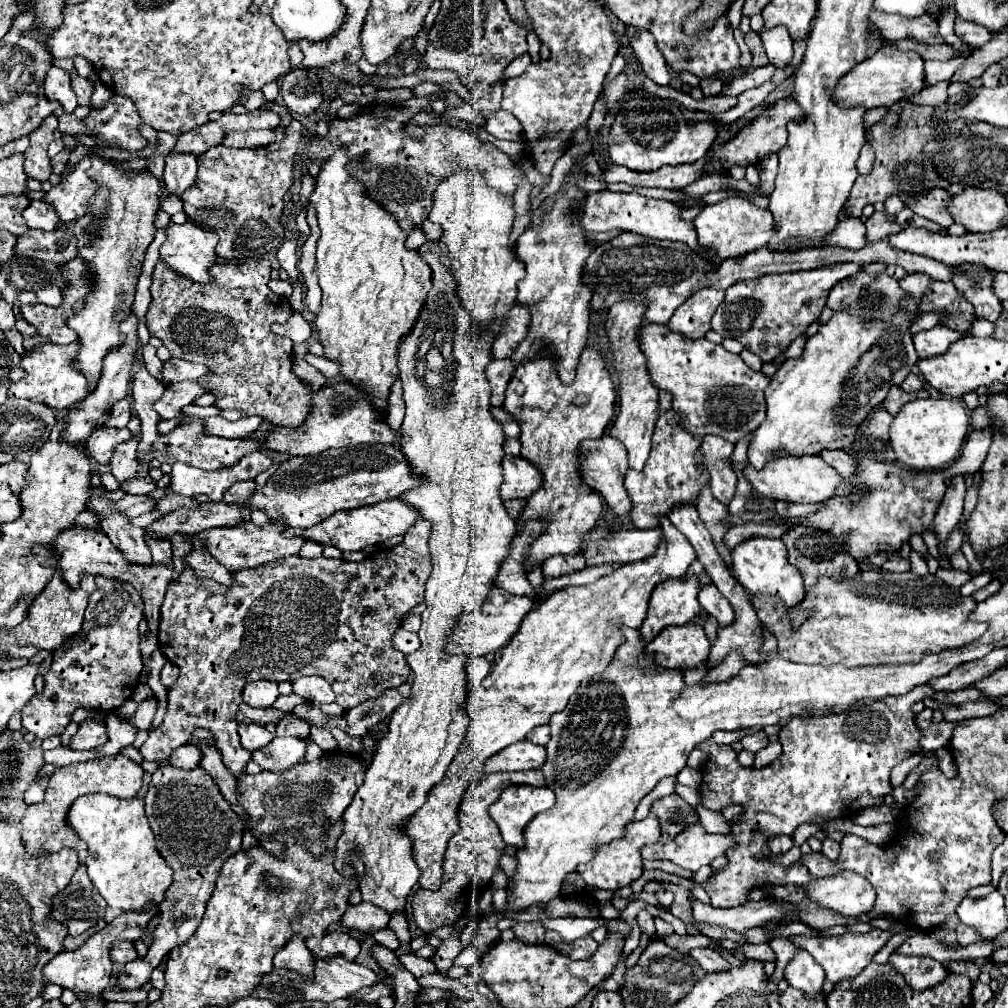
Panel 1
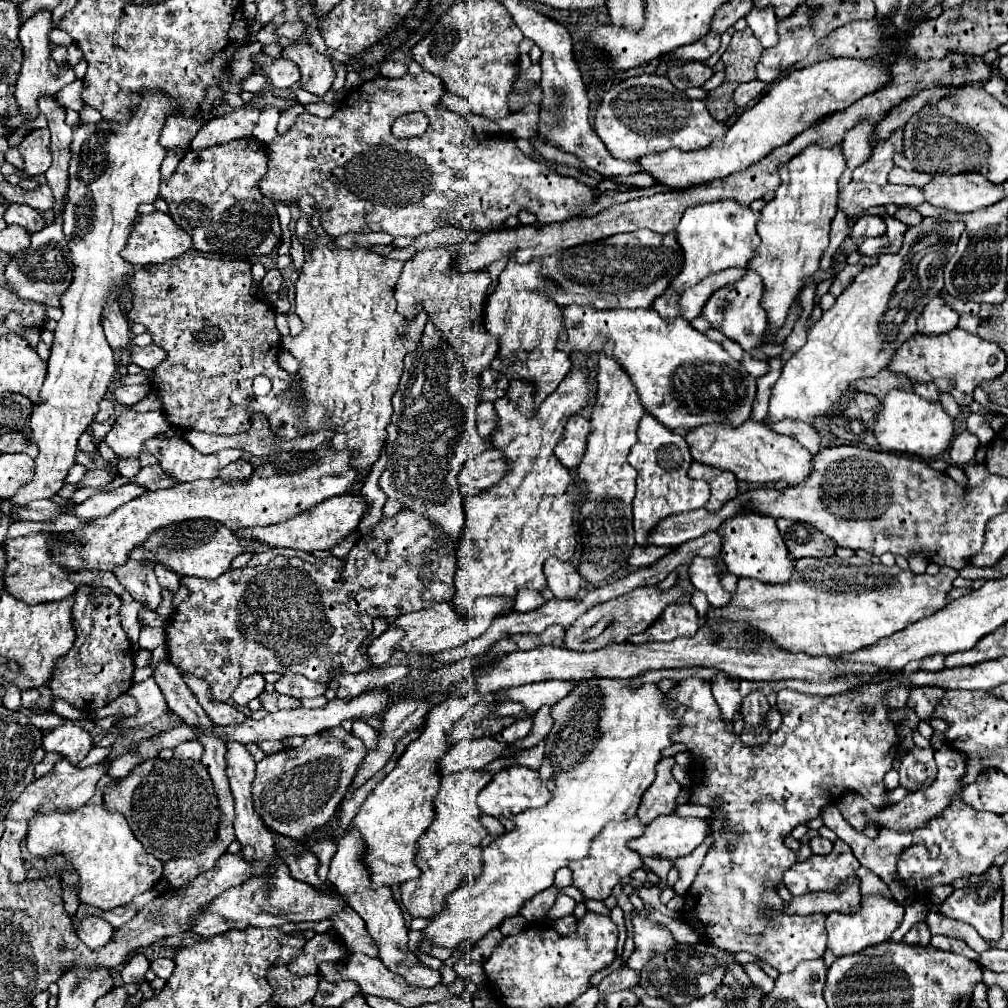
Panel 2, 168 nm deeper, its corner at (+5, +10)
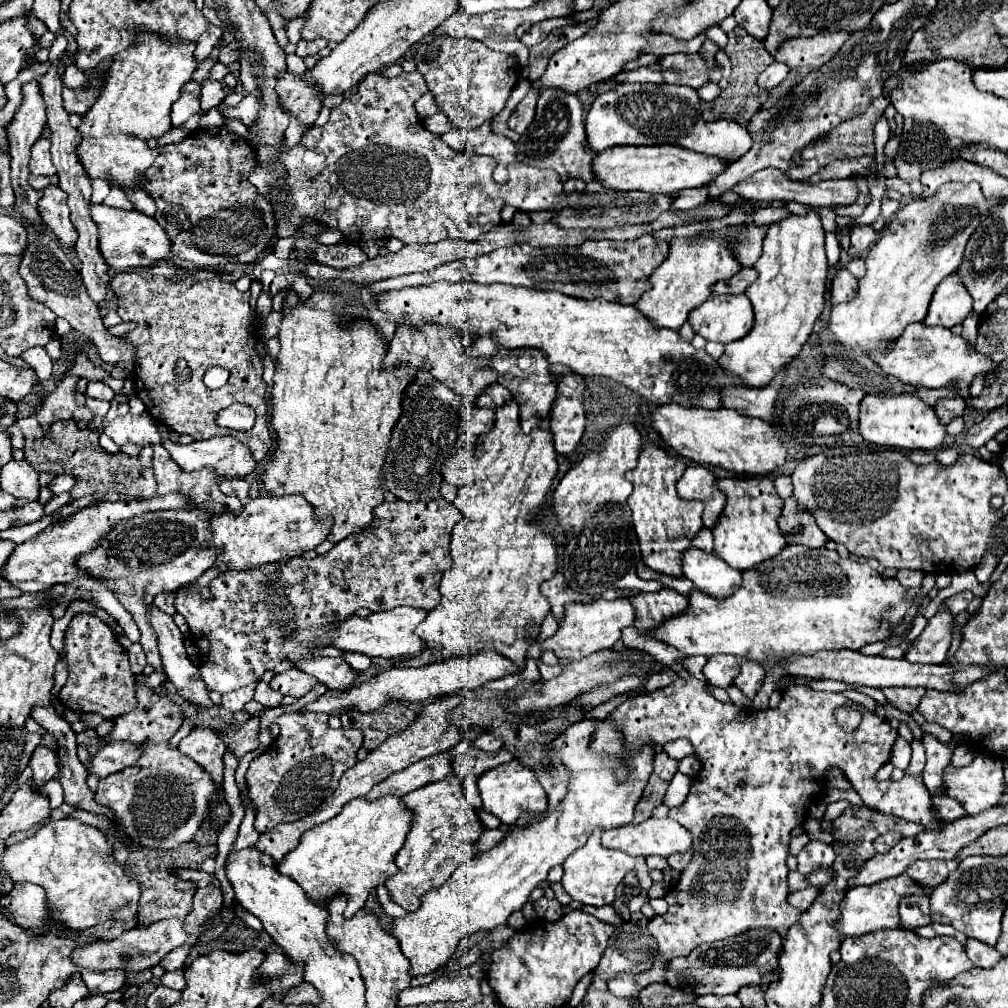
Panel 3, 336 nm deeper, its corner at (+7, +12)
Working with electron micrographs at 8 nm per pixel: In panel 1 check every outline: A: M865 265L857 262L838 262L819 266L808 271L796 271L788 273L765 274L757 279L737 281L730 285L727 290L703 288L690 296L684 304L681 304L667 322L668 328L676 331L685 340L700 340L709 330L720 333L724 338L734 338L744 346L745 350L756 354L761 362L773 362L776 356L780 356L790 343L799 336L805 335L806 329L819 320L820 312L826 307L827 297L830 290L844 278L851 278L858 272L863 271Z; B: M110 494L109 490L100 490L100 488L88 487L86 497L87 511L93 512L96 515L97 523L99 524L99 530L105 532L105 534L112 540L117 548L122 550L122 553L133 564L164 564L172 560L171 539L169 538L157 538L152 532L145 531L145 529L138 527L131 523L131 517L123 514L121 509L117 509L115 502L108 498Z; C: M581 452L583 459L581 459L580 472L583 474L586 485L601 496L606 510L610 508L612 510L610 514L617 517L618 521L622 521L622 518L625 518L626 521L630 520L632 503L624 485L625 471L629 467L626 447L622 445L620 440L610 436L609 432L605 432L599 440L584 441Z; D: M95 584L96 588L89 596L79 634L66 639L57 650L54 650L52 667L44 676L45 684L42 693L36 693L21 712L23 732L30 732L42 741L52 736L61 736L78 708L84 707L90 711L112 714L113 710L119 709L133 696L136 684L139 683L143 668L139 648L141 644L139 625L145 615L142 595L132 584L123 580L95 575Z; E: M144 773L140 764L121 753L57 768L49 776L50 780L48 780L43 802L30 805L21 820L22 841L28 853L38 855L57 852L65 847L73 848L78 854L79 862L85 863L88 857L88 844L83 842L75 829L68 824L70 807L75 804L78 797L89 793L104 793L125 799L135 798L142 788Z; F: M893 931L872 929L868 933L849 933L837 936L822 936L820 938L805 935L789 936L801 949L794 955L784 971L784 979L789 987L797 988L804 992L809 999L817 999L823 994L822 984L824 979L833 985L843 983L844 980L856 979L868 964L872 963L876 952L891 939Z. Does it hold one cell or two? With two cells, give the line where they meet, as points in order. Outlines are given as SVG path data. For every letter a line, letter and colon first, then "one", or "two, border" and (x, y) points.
A: two, border (725, 291), (723, 298), (711, 316), (711, 328)
B: two, border (145, 531), (143, 538), (153, 561)
C: one
D: one
E: one
F: two, border (801, 949), (805, 949), (823, 970), (825, 978)

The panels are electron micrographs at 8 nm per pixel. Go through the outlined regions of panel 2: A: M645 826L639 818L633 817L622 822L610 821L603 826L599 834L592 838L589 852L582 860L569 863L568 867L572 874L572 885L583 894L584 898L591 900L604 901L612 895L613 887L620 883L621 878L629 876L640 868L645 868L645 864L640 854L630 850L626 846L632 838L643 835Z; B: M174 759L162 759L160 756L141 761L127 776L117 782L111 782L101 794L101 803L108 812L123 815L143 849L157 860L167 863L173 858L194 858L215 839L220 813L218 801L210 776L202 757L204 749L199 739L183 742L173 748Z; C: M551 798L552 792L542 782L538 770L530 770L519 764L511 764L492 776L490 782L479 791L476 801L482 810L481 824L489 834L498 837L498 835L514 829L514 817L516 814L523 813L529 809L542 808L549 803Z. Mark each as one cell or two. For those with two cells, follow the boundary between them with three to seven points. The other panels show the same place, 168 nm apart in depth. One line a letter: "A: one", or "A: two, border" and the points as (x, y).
A: one
B: two, border (174, 759), (190, 758), (201, 761)
C: two, border (482, 813), (484, 812), (495, 817), (506, 831)

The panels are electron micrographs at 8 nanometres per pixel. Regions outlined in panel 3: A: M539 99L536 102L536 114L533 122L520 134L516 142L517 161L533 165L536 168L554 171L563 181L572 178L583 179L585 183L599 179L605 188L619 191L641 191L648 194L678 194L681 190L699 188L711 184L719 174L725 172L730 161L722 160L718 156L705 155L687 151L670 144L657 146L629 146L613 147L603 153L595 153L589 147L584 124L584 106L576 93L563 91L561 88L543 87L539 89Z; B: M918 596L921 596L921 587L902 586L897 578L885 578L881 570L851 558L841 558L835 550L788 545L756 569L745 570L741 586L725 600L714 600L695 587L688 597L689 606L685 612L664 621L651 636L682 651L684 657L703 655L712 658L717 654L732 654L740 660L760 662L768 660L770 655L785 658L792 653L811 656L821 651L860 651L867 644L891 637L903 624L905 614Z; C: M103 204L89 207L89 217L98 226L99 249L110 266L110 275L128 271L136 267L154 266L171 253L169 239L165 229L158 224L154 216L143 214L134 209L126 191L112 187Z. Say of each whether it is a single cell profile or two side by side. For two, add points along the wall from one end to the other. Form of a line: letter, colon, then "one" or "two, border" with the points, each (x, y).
A: two, border (597, 153), (591, 162), (591, 168), (596, 178)
B: one
C: two, border (104, 204), (119, 207), (134, 209)

